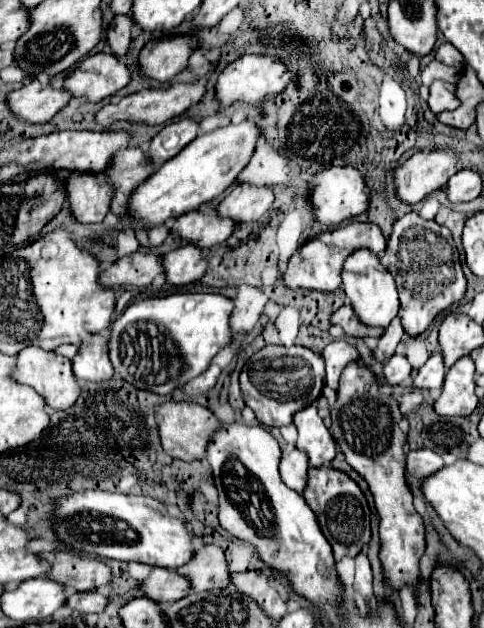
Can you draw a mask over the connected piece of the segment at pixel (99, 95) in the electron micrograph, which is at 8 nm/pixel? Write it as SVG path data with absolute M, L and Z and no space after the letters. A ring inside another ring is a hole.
M99 52L85 58L63 82L63 88L73 98L87 98L89 102L101 102L113 96L117 90L129 84L131 76L127 66L113 54Z

